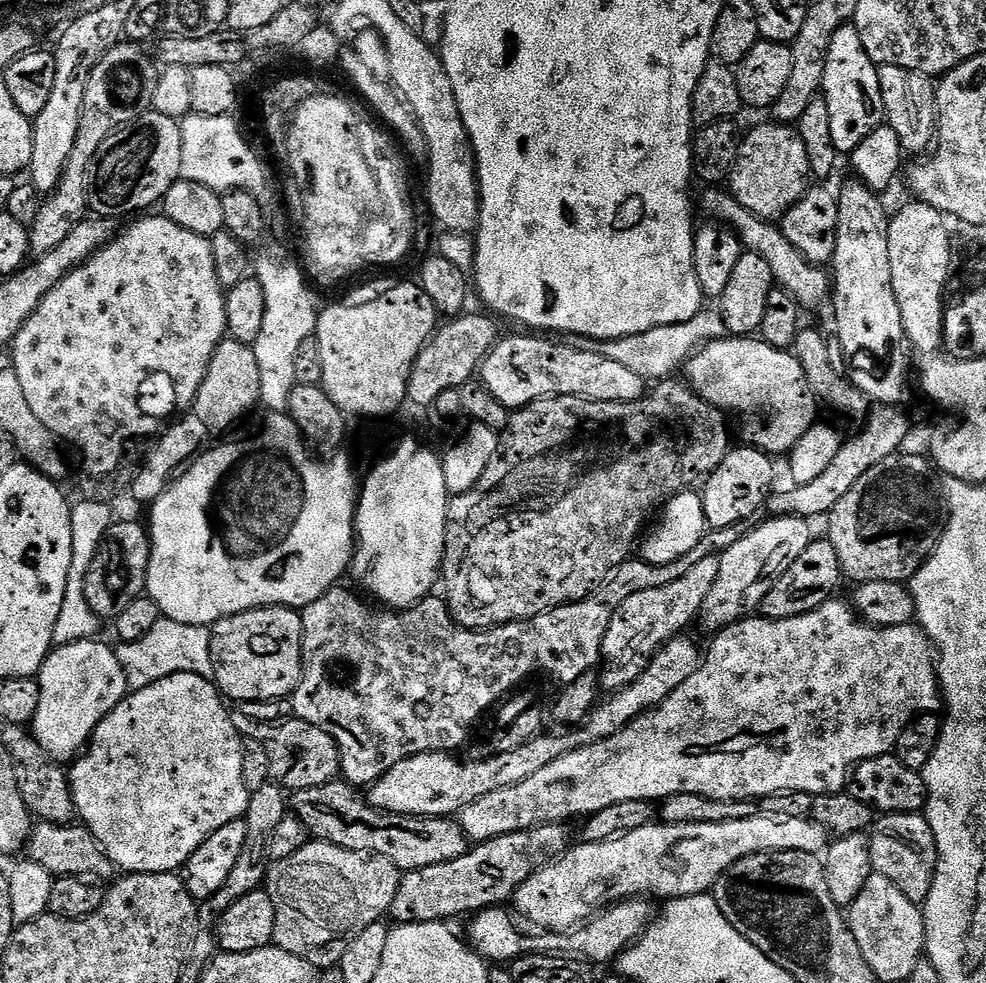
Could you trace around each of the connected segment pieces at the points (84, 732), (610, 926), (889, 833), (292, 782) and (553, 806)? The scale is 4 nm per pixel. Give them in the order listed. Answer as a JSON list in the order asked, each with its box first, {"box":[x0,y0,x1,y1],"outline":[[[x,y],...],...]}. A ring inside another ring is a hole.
[{"box":[30,638,130,762],"outline":[[[100,638],[59,645],[44,659],[38,679],[38,714],[30,728],[49,756],[60,762],[71,761],[91,740],[92,733],[104,721],[106,714],[117,708],[130,692],[114,663],[114,648],[103,644]]]},{"box":[467,898,654,966],"outline":[[[644,898],[622,900],[587,921],[586,926],[573,931],[569,936],[563,932],[549,932],[540,928],[523,912],[511,907],[486,908],[471,917],[472,925],[468,928],[467,939],[471,947],[488,962],[511,962],[529,954],[564,954],[571,949],[573,953],[591,960],[593,965],[601,966],[600,964],[608,964],[611,960],[613,963],[624,949],[632,947],[643,936],[654,919],[654,911],[647,903],[649,901]]]},{"box":[870,813,939,900],"outline":[[[891,813],[880,819],[873,823],[870,838],[873,869],[899,885],[912,900],[927,900],[932,885],[936,882],[939,865],[936,832],[930,818],[921,813]]]},{"box":[264,718,341,789],"outline":[[[289,718],[265,728],[268,729],[264,732],[264,740],[272,751],[272,772],[277,776],[273,777],[285,789],[317,788],[333,783],[341,775],[340,747],[325,728],[299,718]]]},{"box":[458,598,942,842],"outline":[[[840,598],[830,599],[822,606],[810,610],[806,614],[802,614],[801,616],[791,616],[790,618],[771,620],[769,616],[763,614],[752,614],[741,620],[738,624],[732,624],[728,628],[721,628],[719,632],[715,633],[713,640],[716,641],[713,642],[712,649],[710,649],[709,652],[707,649],[699,670],[694,674],[694,678],[686,678],[686,682],[684,682],[678,690],[674,690],[674,694],[670,694],[670,698],[663,700],[657,708],[652,708],[649,712],[643,712],[637,720],[631,720],[631,722],[618,734],[614,734],[605,740],[599,740],[593,744],[588,744],[584,748],[579,748],[573,752],[566,753],[562,758],[550,762],[550,766],[545,766],[542,770],[538,770],[538,774],[526,778],[526,782],[518,782],[518,786],[506,786],[502,790],[494,790],[494,794],[486,794],[486,798],[478,798],[478,802],[470,802],[470,806],[466,806],[458,814],[458,823],[460,827],[463,828],[464,832],[467,833],[469,841],[479,842],[482,840],[493,840],[499,836],[521,832],[527,828],[537,828],[539,824],[562,824],[565,822],[572,822],[572,819],[574,819],[575,816],[587,818],[596,812],[606,810],[606,806],[614,806],[614,802],[626,802],[627,800],[651,800],[653,802],[663,802],[667,796],[673,796],[674,794],[698,794],[699,796],[705,796],[706,798],[714,798],[715,800],[750,800],[762,796],[774,796],[777,792],[808,792],[815,797],[833,796],[834,793],[845,791],[845,789],[849,787],[850,781],[853,779],[856,771],[856,767],[859,766],[863,760],[889,755],[889,753],[899,745],[902,730],[906,730],[906,726],[911,720],[916,719],[916,717],[921,714],[935,713],[937,711],[936,707],[938,707],[939,704],[941,707],[942,704],[942,684],[938,679],[938,676],[936,680],[936,668],[932,665],[931,654],[928,653],[928,648],[930,649],[928,633],[915,623],[903,624],[902,626],[890,626],[889,628],[877,628],[876,625],[869,624],[861,619],[854,611],[853,605],[851,603],[843,604],[843,602],[840,601]]]}]

